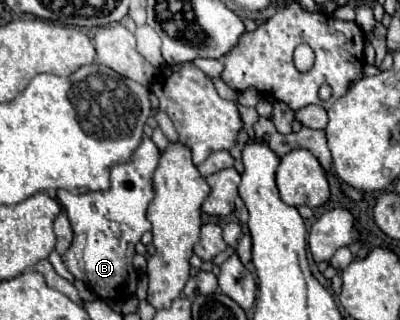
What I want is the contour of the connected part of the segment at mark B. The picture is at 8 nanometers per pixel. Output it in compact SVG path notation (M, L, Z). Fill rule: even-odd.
M144 137L140 147L134 151L130 163L114 165L110 175L110 189L98 193L76 195L60 189L58 201L66 207L68 219L74 229L74 239L68 251L62 255L68 271L84 281L100 299L106 301L126 301L134 297L138 275L132 265L136 255L134 247L142 233L150 231L150 221L146 219L146 209L154 199L152 175L158 167L158 149L152 139ZM84 243L84 249L82 249Z

